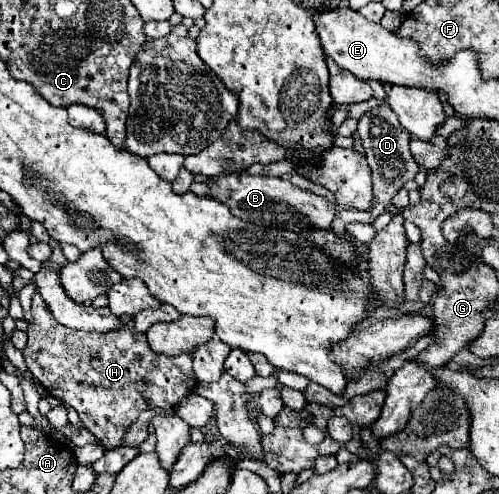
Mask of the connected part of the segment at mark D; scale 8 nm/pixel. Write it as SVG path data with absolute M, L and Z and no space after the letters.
M382 105L378 109L372 109L370 113L366 113L360 121L358 121L358 135L362 139L362 145L364 145L364 155L366 155L366 161L372 169L372 181L374 181L374 199L376 203L372 205L372 209L368 211L358 211L358 209L342 209L338 205L338 217L344 221L344 223L352 223L352 221L358 221L358 223L374 223L374 219L382 213L386 213L386 207L390 205L392 197L402 189L402 185L406 181L412 181L414 175L418 173L418 165L408 149L408 143L410 143L410 135L408 131L404 131L404 127L400 127L400 121L396 117L396 113L388 107L388 105Z

